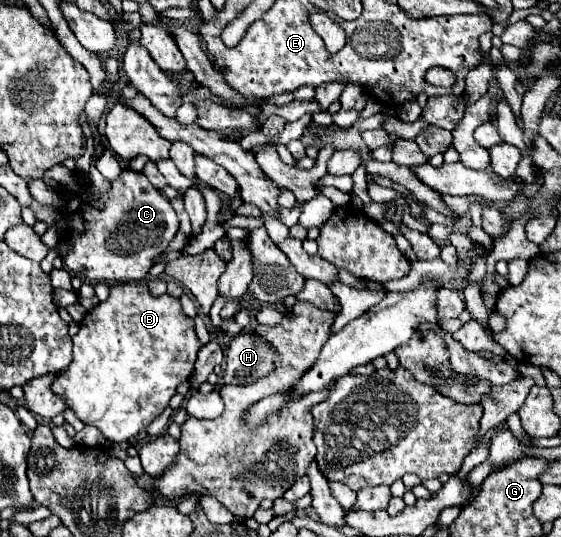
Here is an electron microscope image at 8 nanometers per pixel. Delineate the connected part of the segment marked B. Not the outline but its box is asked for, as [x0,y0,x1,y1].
[52,282,200,442]

